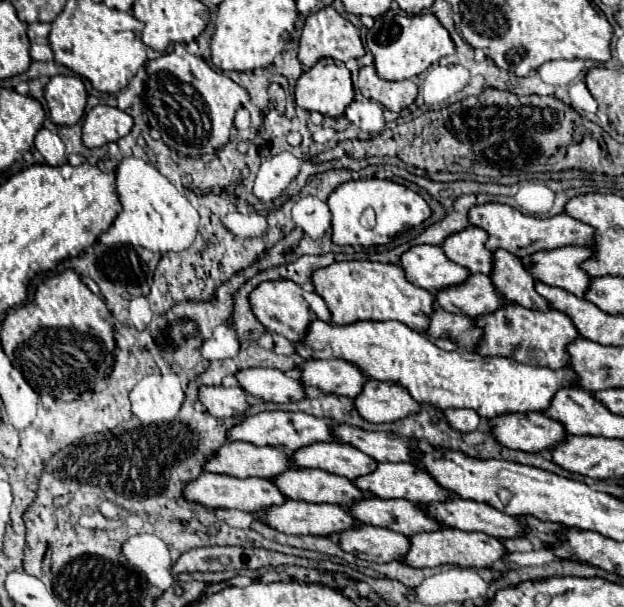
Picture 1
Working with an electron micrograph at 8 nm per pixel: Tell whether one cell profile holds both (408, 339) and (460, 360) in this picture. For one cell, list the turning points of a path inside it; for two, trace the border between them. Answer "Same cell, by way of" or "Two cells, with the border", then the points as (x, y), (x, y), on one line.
Same cell, by way of (432, 357)

